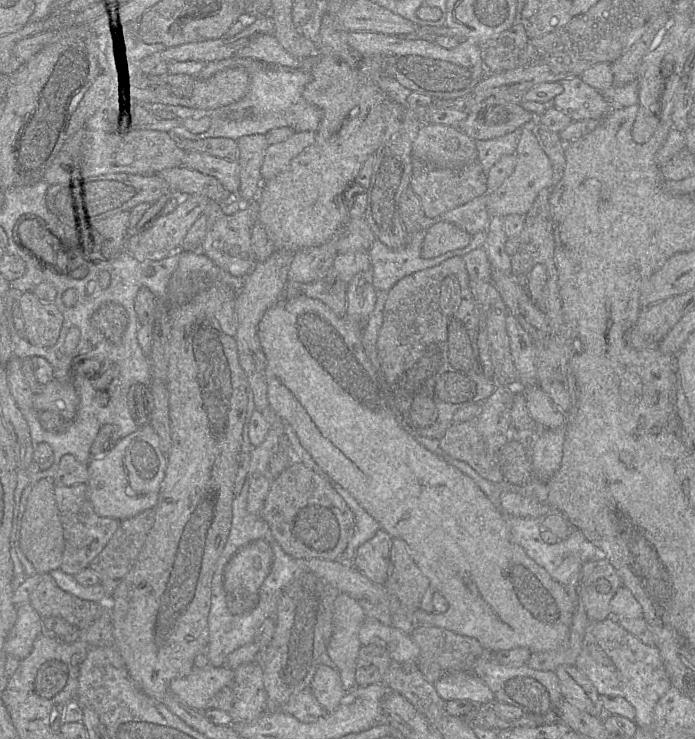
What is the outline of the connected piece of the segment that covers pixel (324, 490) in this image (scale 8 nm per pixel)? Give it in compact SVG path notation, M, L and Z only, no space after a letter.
M292 463L271 484L260 517L267 523L271 538L295 559L337 561L352 537L355 516L331 483L302 463Z

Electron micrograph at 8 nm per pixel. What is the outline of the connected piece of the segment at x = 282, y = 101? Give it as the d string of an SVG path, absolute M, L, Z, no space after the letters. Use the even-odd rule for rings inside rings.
M236 54L230 58L235 58L237 67L245 68L250 75L249 88L246 94L238 102L215 109L205 110L169 105L170 110L182 120L181 125L170 132L178 144L180 139L201 140L218 137L238 141L241 137L266 134L268 131L279 127L290 127L295 132L317 131L322 119L322 112L318 107L308 103L302 96L304 86L311 80L309 72L283 65L269 65L262 61L249 57L240 57ZM236 110L252 110L256 117L247 117L238 121L229 119L228 114ZM204 117L211 119L211 126L203 133L193 134L184 125L185 120L188 118L199 119Z

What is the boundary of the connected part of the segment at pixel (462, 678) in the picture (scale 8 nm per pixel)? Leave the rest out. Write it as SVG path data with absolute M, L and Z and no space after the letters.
M449 672L433 685L438 695L446 702L468 700L475 705L495 703L491 690L472 672Z

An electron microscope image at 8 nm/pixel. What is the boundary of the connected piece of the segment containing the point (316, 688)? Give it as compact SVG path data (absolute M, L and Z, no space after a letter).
M319 664L309 688L326 713L333 712L346 693L339 673L323 664Z

